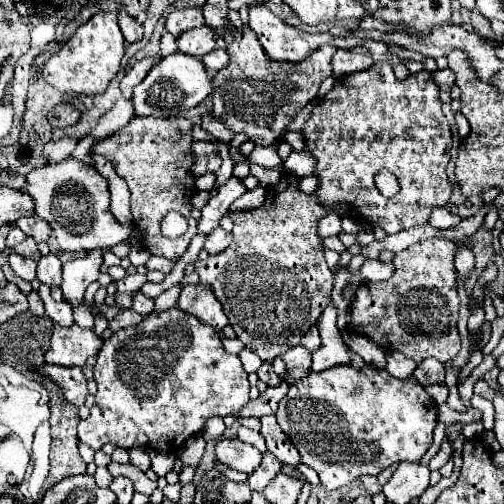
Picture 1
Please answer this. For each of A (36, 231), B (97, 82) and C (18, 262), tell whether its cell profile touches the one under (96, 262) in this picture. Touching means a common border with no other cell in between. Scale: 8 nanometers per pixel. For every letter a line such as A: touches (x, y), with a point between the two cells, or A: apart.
A: apart
B: apart
C: apart

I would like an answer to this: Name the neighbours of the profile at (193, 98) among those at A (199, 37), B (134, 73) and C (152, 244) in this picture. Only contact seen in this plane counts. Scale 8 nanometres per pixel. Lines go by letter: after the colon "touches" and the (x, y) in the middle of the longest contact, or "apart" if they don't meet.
A: touches (188, 55)
B: touches (143, 80)
C: touches (157, 117)

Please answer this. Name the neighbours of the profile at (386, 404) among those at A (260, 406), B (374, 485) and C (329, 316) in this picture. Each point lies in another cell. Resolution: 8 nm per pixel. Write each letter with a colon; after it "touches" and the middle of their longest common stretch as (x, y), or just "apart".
A: touches (280, 400)
B: touches (373, 474)
C: touches (330, 367)

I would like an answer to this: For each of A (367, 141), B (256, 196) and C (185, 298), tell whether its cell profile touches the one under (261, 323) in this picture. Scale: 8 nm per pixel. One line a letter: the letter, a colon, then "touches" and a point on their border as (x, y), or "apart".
A: touches (320, 202)
B: touches (252, 208)
C: touches (218, 301)

